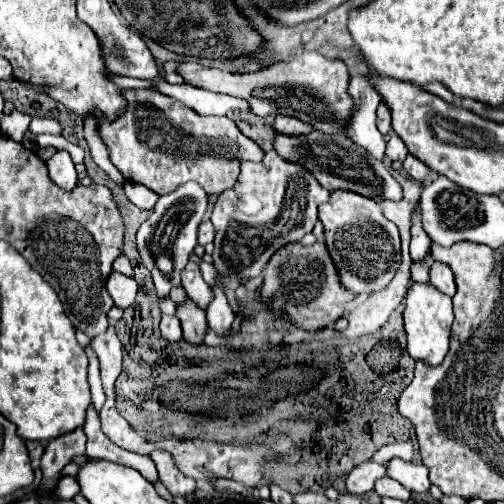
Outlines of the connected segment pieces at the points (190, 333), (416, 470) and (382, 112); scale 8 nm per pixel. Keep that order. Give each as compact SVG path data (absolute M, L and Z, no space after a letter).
M188 300L178 306L178 312L176 312L178 320L182 322L182 332L184 332L184 340L192 346L200 346L204 344L204 334L208 330L208 320L206 320L206 314L198 308L194 308Z
M392 458L386 464L386 470L390 478L398 480L404 488L410 488L412 492L428 492L430 488L428 468L424 468L424 464L412 464L400 458Z
M382 102L376 110L376 126L382 134L390 134L392 132L392 124L390 124L390 108L386 108L386 104Z

